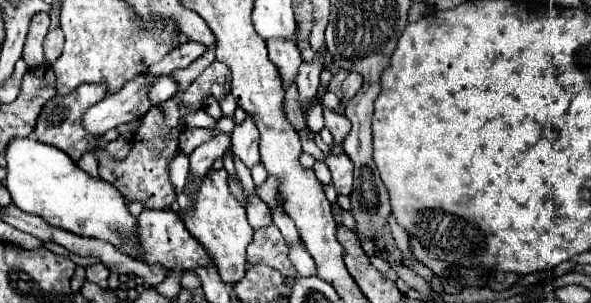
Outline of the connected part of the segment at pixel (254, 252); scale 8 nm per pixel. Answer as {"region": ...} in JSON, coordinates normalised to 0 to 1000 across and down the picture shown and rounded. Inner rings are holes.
{"region":[[[465,739],[435,752],[425,805],[418,812],[421,871],[452,871],[472,891],[479,911],[499,911],[499,878],[486,845],[486,805]]]}

